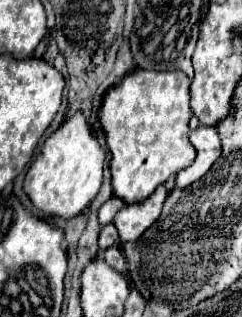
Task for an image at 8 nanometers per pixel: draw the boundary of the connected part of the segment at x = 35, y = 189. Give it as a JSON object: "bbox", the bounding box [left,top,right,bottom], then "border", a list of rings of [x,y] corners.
{"bbox":[23,112,105,218],"border":[[[77,112],[75,116],[65,120],[49,140],[45,140],[41,154],[33,160],[25,174],[23,190],[33,206],[43,214],[73,218],[89,208],[89,204],[95,200],[103,184],[103,162],[105,152],[87,126],[83,114]]]}

